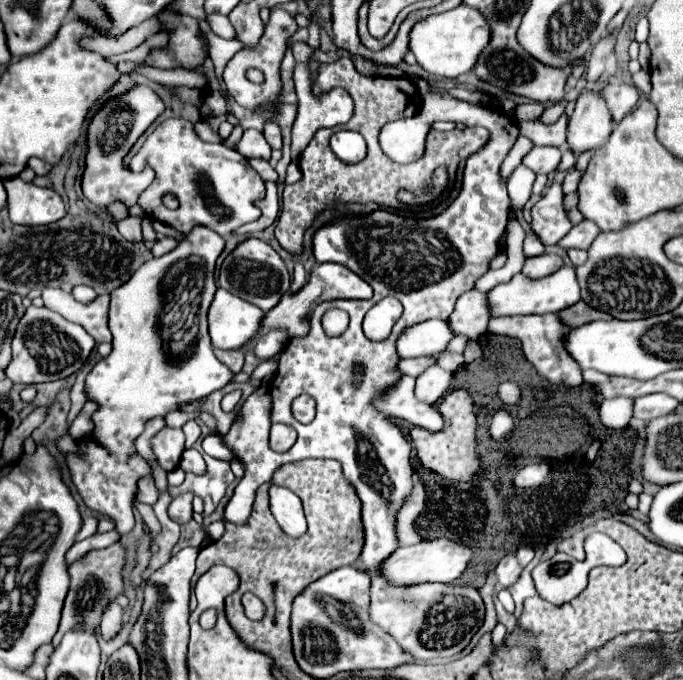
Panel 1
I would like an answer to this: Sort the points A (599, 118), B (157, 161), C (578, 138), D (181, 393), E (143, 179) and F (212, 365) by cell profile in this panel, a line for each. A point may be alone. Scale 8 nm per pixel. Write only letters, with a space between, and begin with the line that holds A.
A C
B
D F
E

